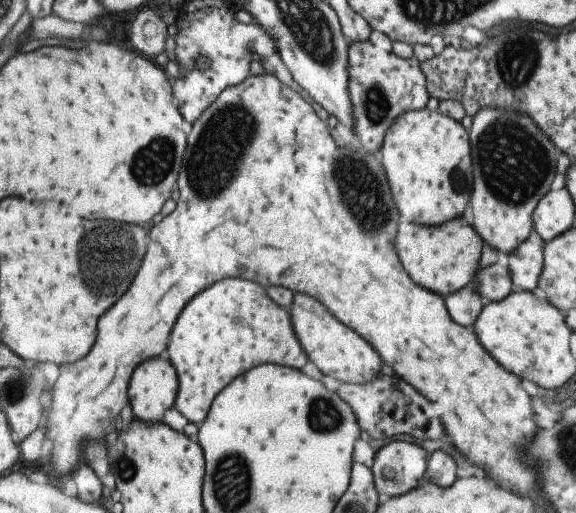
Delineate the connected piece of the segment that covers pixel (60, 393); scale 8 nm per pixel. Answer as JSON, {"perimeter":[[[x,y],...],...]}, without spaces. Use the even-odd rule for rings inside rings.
{"perimeter":[[[263,71],[262,74],[250,74],[242,84],[229,87],[208,108],[205,115],[200,116],[198,122],[194,122],[194,130],[190,134],[188,148],[186,148],[186,158],[182,164],[182,176],[178,182],[178,188],[182,192],[180,200],[178,200],[178,208],[170,216],[166,216],[160,224],[156,224],[154,230],[150,230],[150,248],[148,248],[146,260],[142,264],[142,272],[138,274],[138,280],[134,280],[134,288],[130,288],[130,292],[122,300],[118,300],[118,304],[102,318],[100,332],[98,332],[98,344],[94,346],[94,352],[90,352],[90,356],[86,356],[84,360],[59,366],[59,377],[51,392],[51,402],[45,422],[46,438],[51,442],[47,455],[52,475],[64,481],[73,477],[74,473],[78,472],[82,466],[91,466],[90,454],[86,452],[86,448],[88,448],[86,442],[92,438],[106,436],[106,432],[102,428],[104,420],[110,420],[112,424],[116,424],[116,418],[120,416],[122,408],[128,404],[128,390],[130,390],[130,380],[132,380],[134,370],[142,362],[156,358],[156,356],[162,356],[166,352],[176,318],[182,314],[182,310],[188,306],[188,302],[196,294],[200,294],[202,290],[210,288],[212,284],[216,284],[224,278],[248,278],[248,280],[254,280],[254,282],[268,286],[268,288],[270,286],[286,286],[294,292],[310,294],[316,300],[322,300],[322,304],[326,304],[326,308],[330,308],[330,312],[334,312],[334,316],[338,316],[344,324],[350,324],[350,328],[354,328],[360,336],[366,336],[366,340],[370,340],[370,344],[374,344],[374,348],[378,348],[378,354],[382,356],[382,360],[388,366],[392,366],[392,370],[400,378],[404,378],[404,382],[412,384],[412,388],[416,388],[432,404],[438,404],[438,412],[440,412],[440,420],[442,420],[440,424],[446,432],[445,438],[452,440],[452,444],[462,452],[464,458],[468,458],[472,464],[486,464],[488,476],[496,484],[500,484],[502,488],[508,488],[520,496],[530,496],[530,492],[538,492],[538,488],[534,484],[534,476],[528,470],[526,462],[518,460],[518,456],[516,456],[518,448],[522,448],[530,442],[534,430],[540,430],[540,426],[534,424],[534,416],[532,416],[534,412],[530,410],[531,405],[528,404],[526,392],[520,388],[520,382],[518,382],[520,379],[512,376],[510,372],[502,370],[498,364],[494,364],[490,354],[478,346],[476,336],[468,328],[454,324],[448,318],[440,296],[436,296],[434,292],[424,290],[420,286],[412,286],[410,278],[402,270],[402,266],[396,258],[396,252],[394,252],[394,234],[396,234],[396,226],[398,226],[398,212],[396,212],[396,206],[390,196],[388,178],[385,177],[377,155],[370,155],[363,150],[354,152],[350,146],[340,148],[330,134],[332,128],[316,114],[311,103],[310,98],[304,92],[296,92],[289,85],[282,84],[274,74]]]}

